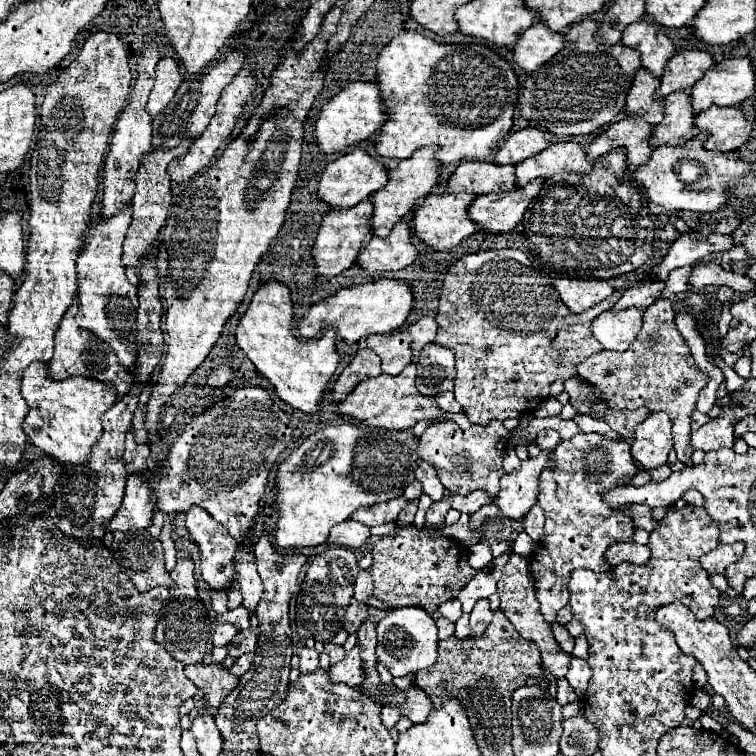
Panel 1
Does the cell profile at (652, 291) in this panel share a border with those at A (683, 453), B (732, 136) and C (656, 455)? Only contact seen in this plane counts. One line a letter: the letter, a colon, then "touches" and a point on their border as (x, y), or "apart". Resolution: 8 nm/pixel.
A: touches (652, 303)
B: apart
C: apart

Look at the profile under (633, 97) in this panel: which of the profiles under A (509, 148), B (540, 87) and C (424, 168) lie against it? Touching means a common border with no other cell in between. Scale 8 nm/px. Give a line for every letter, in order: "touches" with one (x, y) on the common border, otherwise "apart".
A: apart
B: touches (629, 88)
C: apart

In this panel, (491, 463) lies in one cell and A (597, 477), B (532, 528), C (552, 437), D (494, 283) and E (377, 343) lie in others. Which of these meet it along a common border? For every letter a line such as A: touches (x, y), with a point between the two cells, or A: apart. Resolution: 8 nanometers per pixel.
A: apart
B: apart
C: apart
D: touches (488, 424)
E: apart

